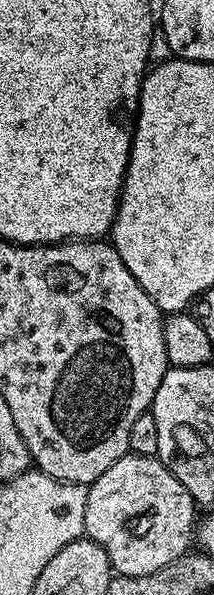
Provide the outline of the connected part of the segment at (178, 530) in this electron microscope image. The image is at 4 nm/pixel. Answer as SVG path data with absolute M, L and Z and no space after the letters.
M127 453L112 469L104 469L86 492L85 538L108 553L108 561L117 574L144 577L191 550L196 539L196 504L188 489L157 457Z

